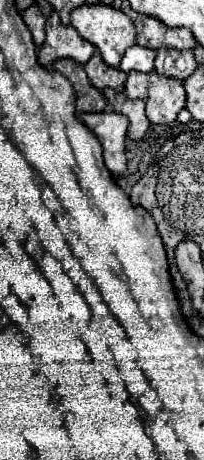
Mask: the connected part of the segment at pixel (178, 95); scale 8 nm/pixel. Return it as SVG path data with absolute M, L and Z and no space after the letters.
M129 72L125 82L129 98L141 98L147 104L147 118L151 124L173 124L179 110L185 106L185 88L179 78L159 76L151 72Z

